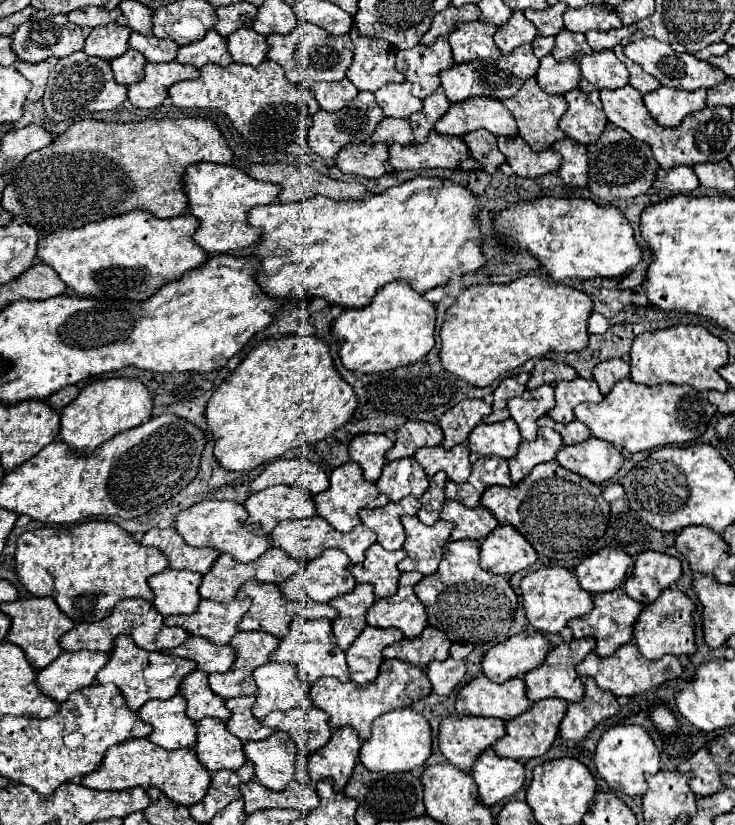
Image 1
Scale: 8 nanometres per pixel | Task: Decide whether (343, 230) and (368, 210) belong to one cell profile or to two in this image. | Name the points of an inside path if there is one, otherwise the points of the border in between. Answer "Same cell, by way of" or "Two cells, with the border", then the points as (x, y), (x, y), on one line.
Same cell, by way of (338, 221)

